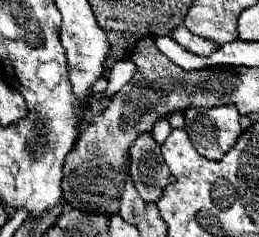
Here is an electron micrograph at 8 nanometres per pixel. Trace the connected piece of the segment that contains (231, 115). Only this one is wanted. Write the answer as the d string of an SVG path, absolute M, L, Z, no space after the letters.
M234 105L186 109L184 119L186 133L194 149L210 161L220 161L242 133L240 113L238 109L234 109Z

